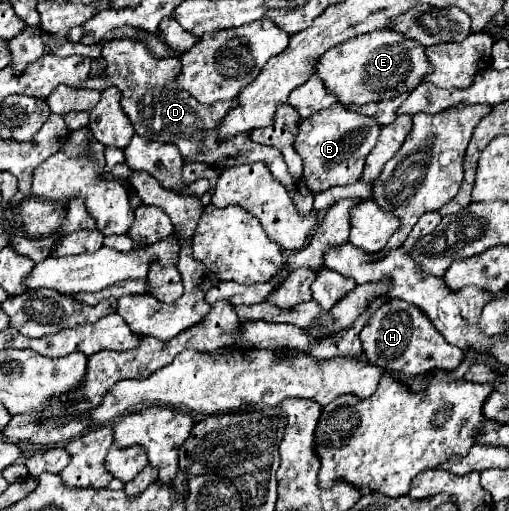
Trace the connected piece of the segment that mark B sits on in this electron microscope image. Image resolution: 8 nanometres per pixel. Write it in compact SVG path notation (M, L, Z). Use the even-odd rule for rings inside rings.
M335 104L323 112L315 112L305 118L297 134L297 152L303 158L303 180L307 188L317 194L333 186L353 184L361 178L365 158L375 148L381 126L367 116L357 116L355 112L345 110L341 104Z

